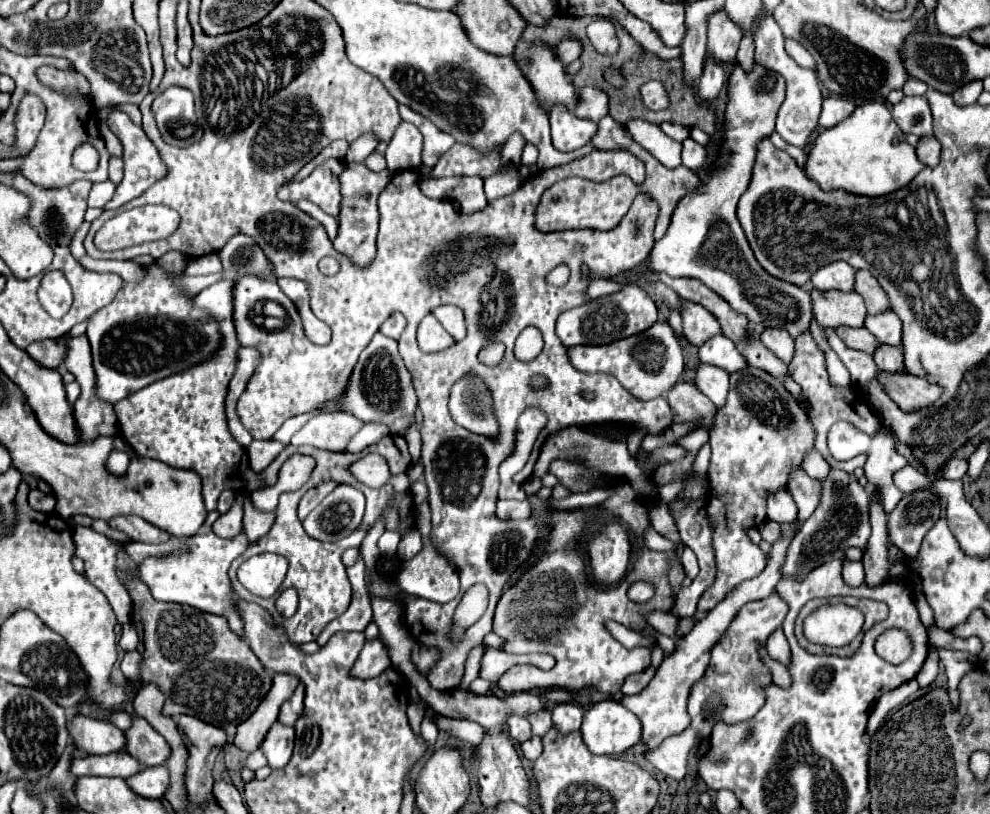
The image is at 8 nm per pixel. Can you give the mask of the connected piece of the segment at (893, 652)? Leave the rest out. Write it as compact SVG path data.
M891 628L881 633L875 641L875 651L879 653L879 657L883 657L885 661L893 661L893 665L899 665L901 661L905 661L911 655L911 639L906 632Z

